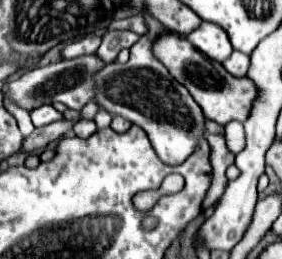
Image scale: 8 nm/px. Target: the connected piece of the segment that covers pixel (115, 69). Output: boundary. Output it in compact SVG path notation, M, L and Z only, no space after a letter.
M143 35L131 47L131 57L125 65L111 63L105 67L105 71L101 71L101 75L97 75L95 101L111 115L121 115L131 123L143 127L157 155L169 165L183 163L191 153L195 153L205 135L207 119L201 107L153 55L153 41L147 35Z

